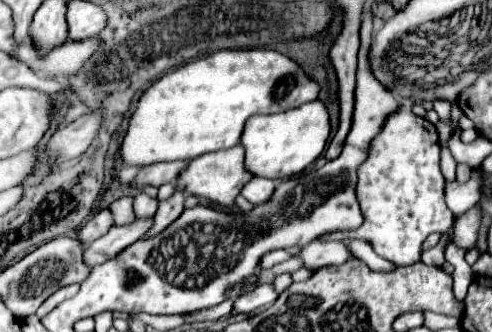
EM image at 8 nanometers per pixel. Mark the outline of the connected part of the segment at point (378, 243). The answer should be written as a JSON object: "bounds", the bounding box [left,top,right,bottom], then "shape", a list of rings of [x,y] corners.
{"bounds":[326,101,450,267],"shape":[[[402,101],[402,109],[386,119],[382,133],[372,141],[368,159],[358,169],[358,201],[364,225],[354,233],[334,233],[326,241],[346,237],[366,239],[374,251],[396,267],[408,267],[420,261],[422,243],[430,233],[450,229],[450,209],[445,203],[444,175],[440,171],[438,131],[432,123],[418,117],[410,109],[410,101]]]}

